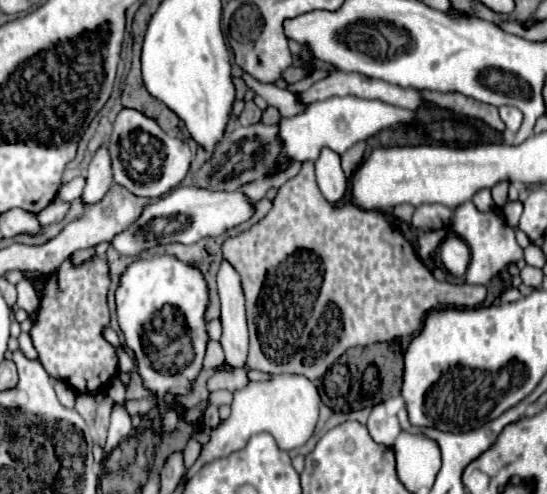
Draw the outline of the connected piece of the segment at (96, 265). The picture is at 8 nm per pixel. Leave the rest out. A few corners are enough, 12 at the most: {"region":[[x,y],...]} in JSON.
{"region":[[93,256],[45,274],[31,328],[51,378],[107,388],[117,354],[109,270]]}

